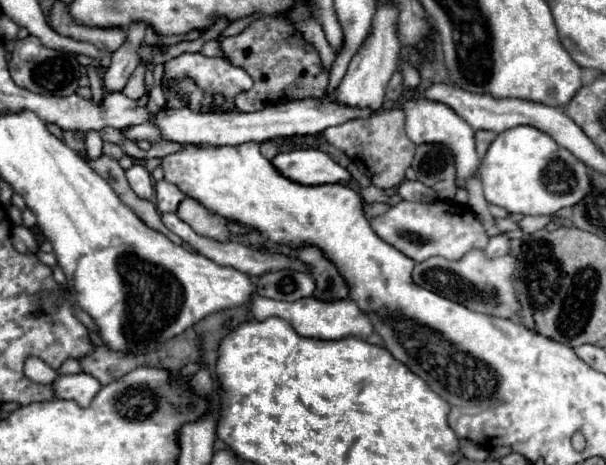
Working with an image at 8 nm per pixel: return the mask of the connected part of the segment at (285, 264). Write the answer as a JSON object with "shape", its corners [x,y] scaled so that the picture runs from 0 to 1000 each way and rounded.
{"shape":[[[267,460],[267,477],[271,486],[287,499],[290,508],[297,508],[307,525],[314,525],[323,542],[330,542],[333,551],[353,559],[356,568],[366,568],[366,572],[383,572],[383,576],[393,576],[396,585],[406,585],[413,594],[432,594],[432,589],[442,589],[442,585],[459,585],[459,581],[485,581],[485,585],[512,585],[512,576],[495,563],[492,555],[475,555],[475,551],[465,551],[465,546],[442,546],[442,542],[426,542],[413,529],[403,529],[403,525],[393,525],[393,520],[356,520],[356,516],[347,516],[347,512],[337,512],[337,508],[327,508],[310,482],[300,482],[300,473],[294,473],[290,460]]]}

